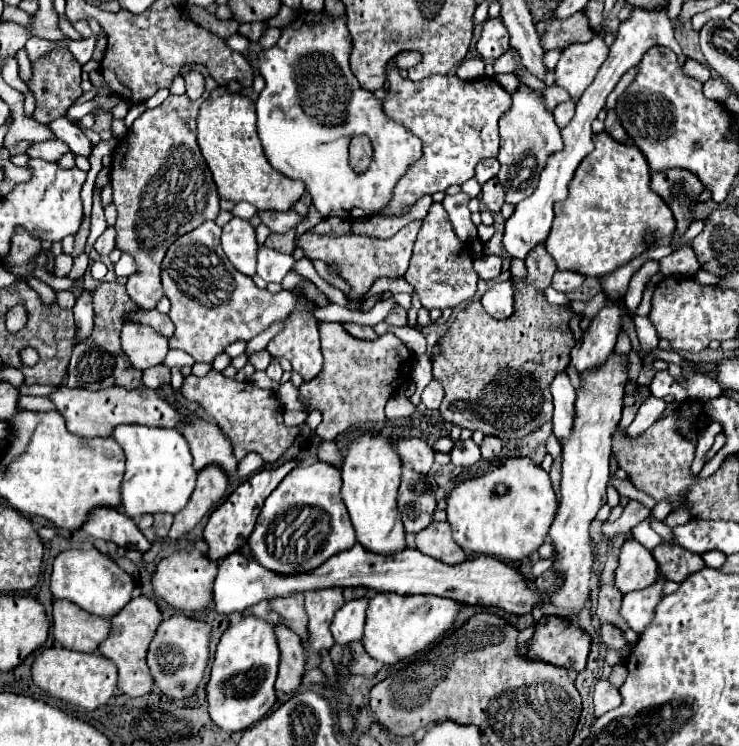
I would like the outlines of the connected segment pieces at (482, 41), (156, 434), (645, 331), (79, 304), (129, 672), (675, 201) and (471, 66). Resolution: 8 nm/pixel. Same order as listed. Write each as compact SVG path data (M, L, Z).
M487 19L483 23L483 33L477 41L477 51L483 59L497 59L509 51L509 33L501 19Z
M121 425L113 429L111 435L125 451L127 465L121 483L121 509L137 519L143 513L171 513L181 511L193 489L197 471L193 469L193 459L185 437L177 429L149 427L149 425Z
M634 316L633 321L641 347L641 358L644 359L646 353L652 349L658 348L659 336L655 331L655 327L647 316Z
M83 289L73 307L75 325L77 325L77 339L83 341L91 335L93 329L93 295L89 289Z
M139 595L139 597L131 599L131 603L111 619L111 633L99 645L99 653L103 657L111 659L119 669L117 689L129 697L147 695L153 689L153 679L151 679L147 663L145 663L145 653L147 653L149 641L153 639L153 631L157 629L159 623L161 623L161 613L157 609L157 605L151 599Z
M669 169L651 175L651 189L667 203L673 211L677 229L671 237L671 245L679 247L679 239L687 233L693 223L693 209L699 205L699 195L703 193L703 185L697 175L683 169Z
M465 59L461 65L459 65L459 69L457 69L457 75L461 77L461 79L477 79L477 77L483 77L483 67L485 67L485 63L483 63L483 59Z

